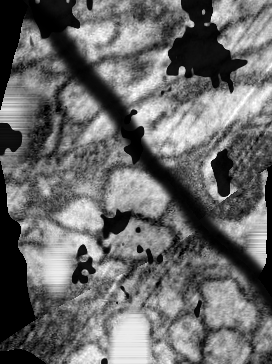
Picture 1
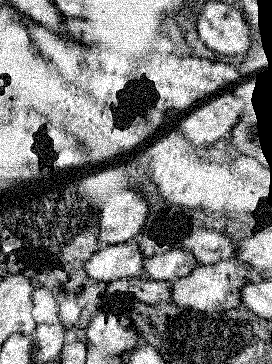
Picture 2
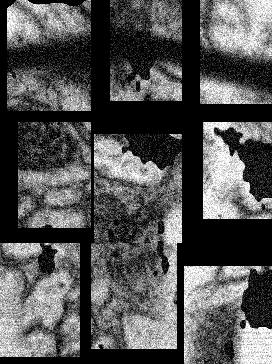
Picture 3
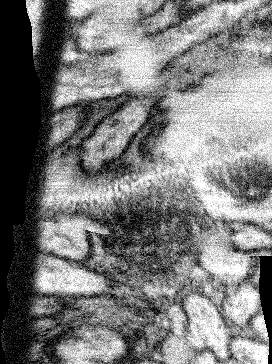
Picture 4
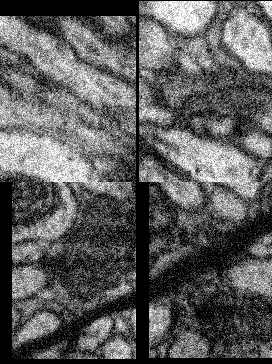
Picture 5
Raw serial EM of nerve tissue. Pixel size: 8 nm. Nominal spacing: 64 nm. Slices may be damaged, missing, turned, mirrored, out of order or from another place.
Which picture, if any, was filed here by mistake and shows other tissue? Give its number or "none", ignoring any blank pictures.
none

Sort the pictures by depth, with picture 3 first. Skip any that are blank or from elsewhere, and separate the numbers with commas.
3, 1, 5, 4, 2

